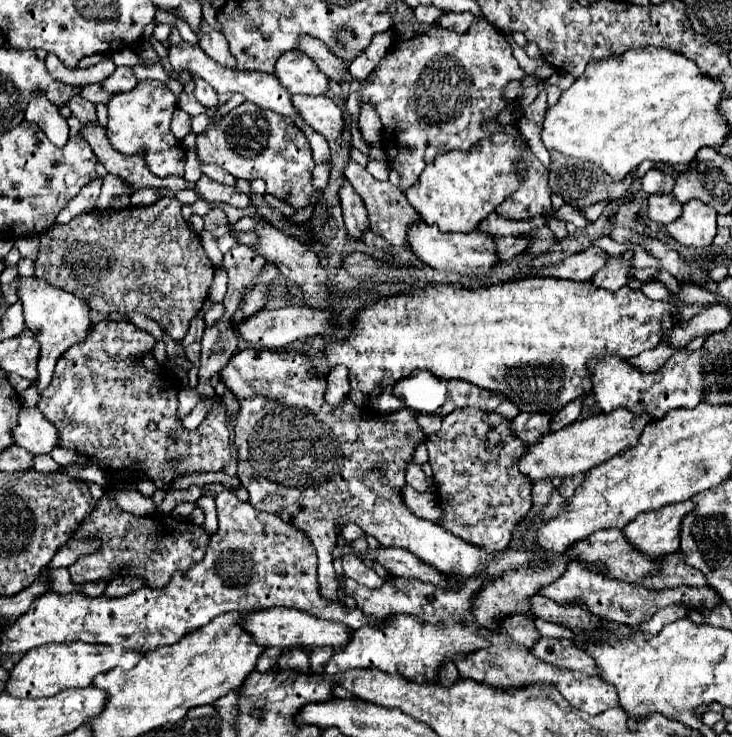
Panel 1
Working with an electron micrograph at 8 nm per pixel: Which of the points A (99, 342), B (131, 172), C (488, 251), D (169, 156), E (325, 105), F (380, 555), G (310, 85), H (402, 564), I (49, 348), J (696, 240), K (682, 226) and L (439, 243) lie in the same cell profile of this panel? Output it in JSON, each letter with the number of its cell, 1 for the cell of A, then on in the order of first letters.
{"A":1,"B":2,"C":3,"D":4,"E":5,"F":6,"G":7,"H":6,"I":8,"J":9,"K":9,"L":3}

